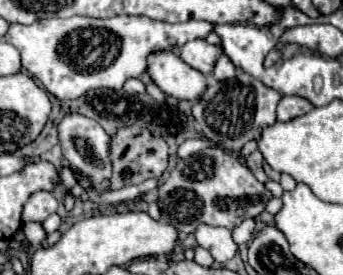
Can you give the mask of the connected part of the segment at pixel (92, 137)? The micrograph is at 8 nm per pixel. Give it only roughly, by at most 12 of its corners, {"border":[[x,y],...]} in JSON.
{"border":[[79,114],[59,124],[65,160],[109,190],[111,138]]}

